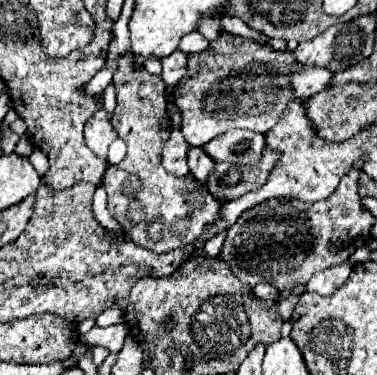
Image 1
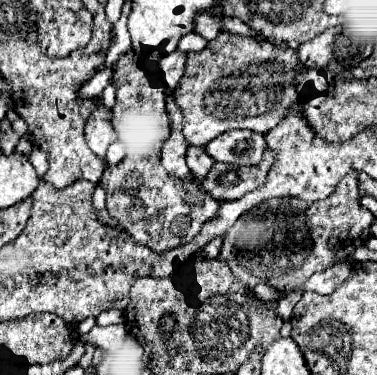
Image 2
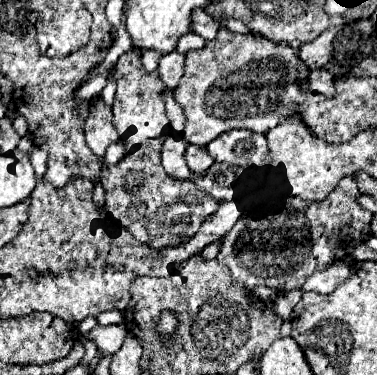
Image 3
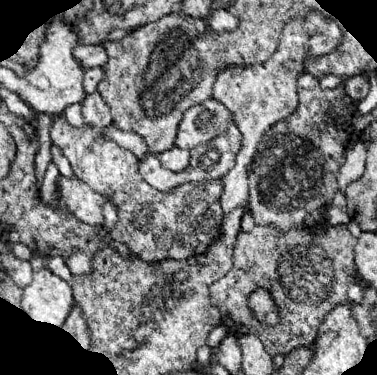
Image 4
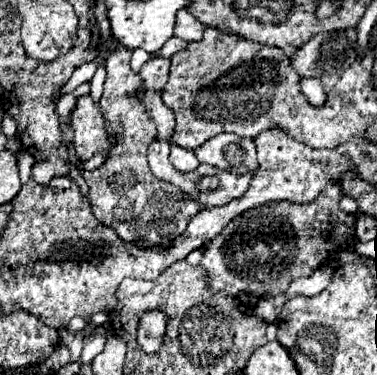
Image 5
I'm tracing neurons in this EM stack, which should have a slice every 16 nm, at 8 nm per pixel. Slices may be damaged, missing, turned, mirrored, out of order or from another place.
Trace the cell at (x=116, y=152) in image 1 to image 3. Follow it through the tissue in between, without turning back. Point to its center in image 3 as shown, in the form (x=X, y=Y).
(x=114, y=155)

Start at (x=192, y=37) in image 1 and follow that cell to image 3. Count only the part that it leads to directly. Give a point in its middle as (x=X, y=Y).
(x=189, y=42)

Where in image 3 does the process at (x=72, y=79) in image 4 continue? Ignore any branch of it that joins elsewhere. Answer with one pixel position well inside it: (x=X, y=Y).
(x=156, y=23)

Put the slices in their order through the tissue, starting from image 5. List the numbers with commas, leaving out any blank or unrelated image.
5, 4, 3, 2, 1

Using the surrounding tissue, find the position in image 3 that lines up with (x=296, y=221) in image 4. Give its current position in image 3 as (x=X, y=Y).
(x=247, y=284)

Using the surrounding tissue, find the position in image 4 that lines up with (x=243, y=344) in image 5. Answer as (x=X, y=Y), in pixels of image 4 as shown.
(x=341, y=256)

